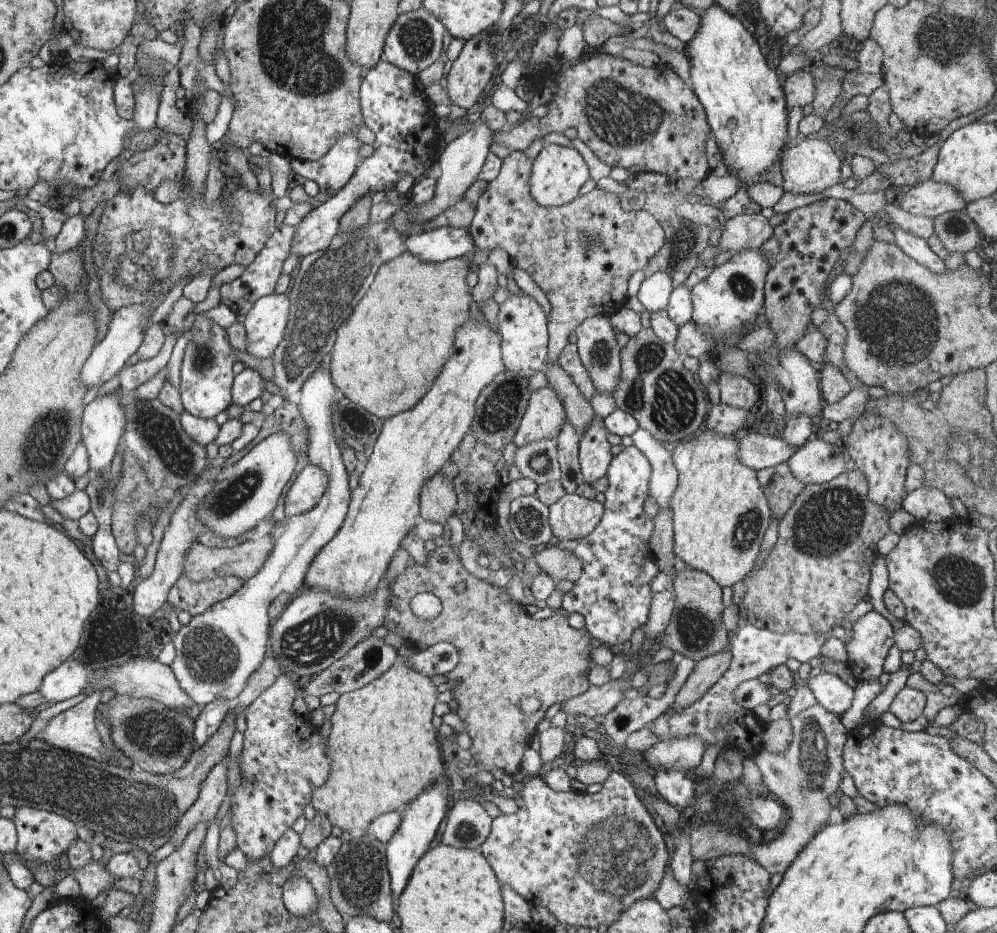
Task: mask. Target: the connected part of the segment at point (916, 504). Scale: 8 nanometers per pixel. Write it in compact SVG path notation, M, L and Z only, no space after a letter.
M922 486L908 493L902 501L902 508L915 516L917 522L938 523L956 516L954 509L942 490Z

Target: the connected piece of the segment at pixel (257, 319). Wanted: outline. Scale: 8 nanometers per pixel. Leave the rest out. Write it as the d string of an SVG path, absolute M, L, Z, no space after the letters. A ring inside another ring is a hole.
M272 293L251 305L243 322L247 334L247 352L258 358L274 355L287 332L290 299L287 293Z

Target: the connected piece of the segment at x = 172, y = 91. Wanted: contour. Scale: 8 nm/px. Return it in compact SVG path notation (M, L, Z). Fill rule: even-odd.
M169 66L163 80L163 92L160 94L158 110L158 128L166 133L174 133L189 139L192 121L187 119L187 114L176 108L176 90L180 88L180 73L176 66Z

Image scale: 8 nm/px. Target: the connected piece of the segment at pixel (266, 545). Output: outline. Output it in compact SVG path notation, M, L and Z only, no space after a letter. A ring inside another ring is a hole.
M264 535L256 540L246 541L244 544L226 548L208 547L196 542L187 552L185 572L182 575L186 575L193 581L199 581L210 575L240 577L243 581L247 581L258 575L260 570L264 568L264 564L271 556L275 544L276 539L270 535Z

